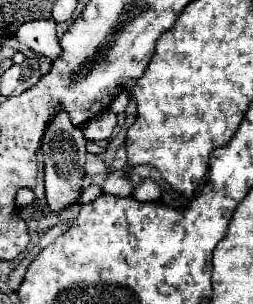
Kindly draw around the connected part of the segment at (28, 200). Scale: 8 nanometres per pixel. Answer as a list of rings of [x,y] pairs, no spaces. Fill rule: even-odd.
[[[22,189],[22,191],[18,193],[16,201],[18,201],[18,209],[22,211],[22,209],[26,209],[26,207],[32,207],[32,205],[34,205],[36,195],[34,195],[34,191],[30,191],[30,189]]]

